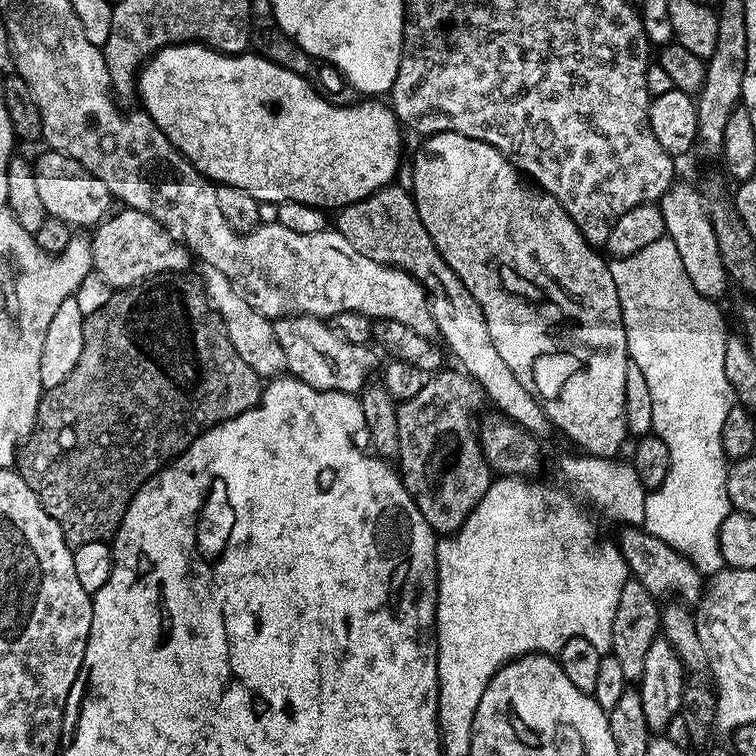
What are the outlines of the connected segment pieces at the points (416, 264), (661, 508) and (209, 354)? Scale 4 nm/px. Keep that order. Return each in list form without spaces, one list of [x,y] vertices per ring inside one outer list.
[[[389,186],[367,196],[353,204],[339,209],[340,216],[334,224],[335,231],[341,232],[366,258],[374,258],[374,262],[391,264],[409,272],[414,279],[425,285],[430,293],[432,317],[443,345],[449,353],[456,355],[461,369],[472,379],[477,380],[485,397],[497,404],[499,411],[513,424],[519,424],[525,432],[533,436],[543,437],[543,432],[550,428],[548,415],[544,406],[518,378],[514,378],[514,370],[506,366],[506,361],[494,350],[494,338],[490,338],[490,330],[484,321],[482,306],[466,290],[466,286],[458,278],[452,267],[444,261],[444,256],[434,246],[426,226],[422,226],[416,202],[407,188]]]
[[[650,242],[650,246],[645,246],[642,250],[638,250],[638,254],[630,254],[622,256],[611,261],[610,267],[612,277],[614,278],[614,286],[618,290],[618,302],[622,310],[622,322],[626,330],[626,346],[628,347],[628,358],[638,366],[638,370],[642,370],[642,375],[646,377],[646,386],[650,390],[650,402],[654,406],[654,418],[652,419],[652,432],[662,438],[662,442],[666,442],[666,450],[670,450],[670,474],[666,474],[666,482],[662,482],[662,486],[658,489],[649,491],[642,486],[641,479],[638,478],[637,471],[634,470],[631,463],[627,461],[618,462],[619,459],[609,457],[590,456],[587,454],[576,454],[580,456],[568,456],[560,464],[562,474],[565,480],[577,486],[584,492],[585,496],[590,498],[595,504],[610,518],[627,527],[641,527],[646,522],[647,530],[650,534],[654,534],[654,538],[662,538],[662,542],[666,542],[666,546],[670,546],[674,550],[681,552],[695,568],[698,569],[701,576],[711,578],[716,572],[720,572],[725,568],[724,559],[722,558],[722,550],[718,546],[718,538],[720,537],[720,527],[722,522],[726,522],[728,513],[733,511],[732,506],[727,498],[726,490],[726,474],[728,473],[729,459],[724,455],[722,450],[722,425],[726,419],[726,414],[730,414],[730,410],[734,406],[734,397],[730,382],[726,379],[726,342],[730,335],[730,329],[724,325],[724,316],[720,313],[719,303],[709,303],[705,296],[694,289],[694,282],[685,275],[686,266],[682,266],[682,257],[677,254],[678,246],[672,245],[670,242]]]
[[[165,274],[149,278],[139,286],[113,291],[106,306],[84,317],[82,354],[78,354],[78,366],[70,370],[70,378],[66,378],[66,382],[58,386],[47,389],[41,395],[40,405],[36,411],[36,425],[32,427],[27,440],[20,445],[14,467],[26,482],[26,486],[34,490],[46,514],[50,514],[50,518],[58,522],[64,540],[71,549],[86,546],[86,542],[111,541],[120,529],[120,523],[129,502],[132,501],[132,496],[151,476],[172,463],[177,456],[181,456],[200,437],[200,433],[221,424],[224,420],[233,420],[238,414],[255,408],[260,403],[262,379],[235,352],[227,336],[227,330],[224,329],[223,320],[209,302],[201,281],[191,280],[190,277],[188,274]]]

